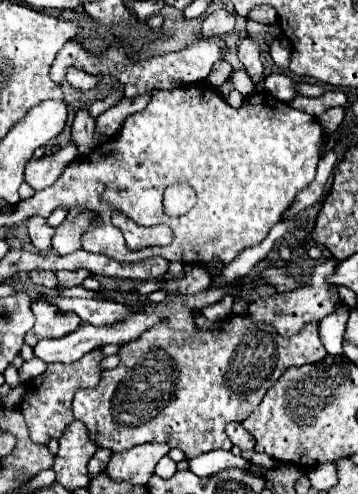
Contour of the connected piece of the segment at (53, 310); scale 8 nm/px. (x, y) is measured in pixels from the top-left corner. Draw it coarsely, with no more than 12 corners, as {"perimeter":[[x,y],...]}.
{"perimeter":[[43,298],[33,300],[37,318],[25,336],[31,348],[43,338],[63,338],[81,324]]}

